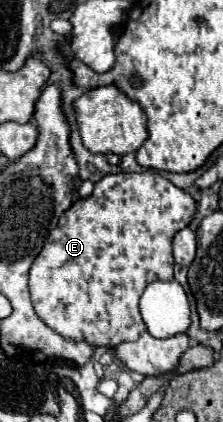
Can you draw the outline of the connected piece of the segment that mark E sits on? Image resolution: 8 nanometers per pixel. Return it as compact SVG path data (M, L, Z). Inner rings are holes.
M158 171L110 173L104 175L92 195L78 199L60 215L58 227L46 239L40 255L30 269L30 295L36 315L58 335L74 341L86 341L94 347L116 347L124 341L136 341L144 333L138 301L148 281L172 281L172 237L190 225L198 203L190 193L176 187Z

